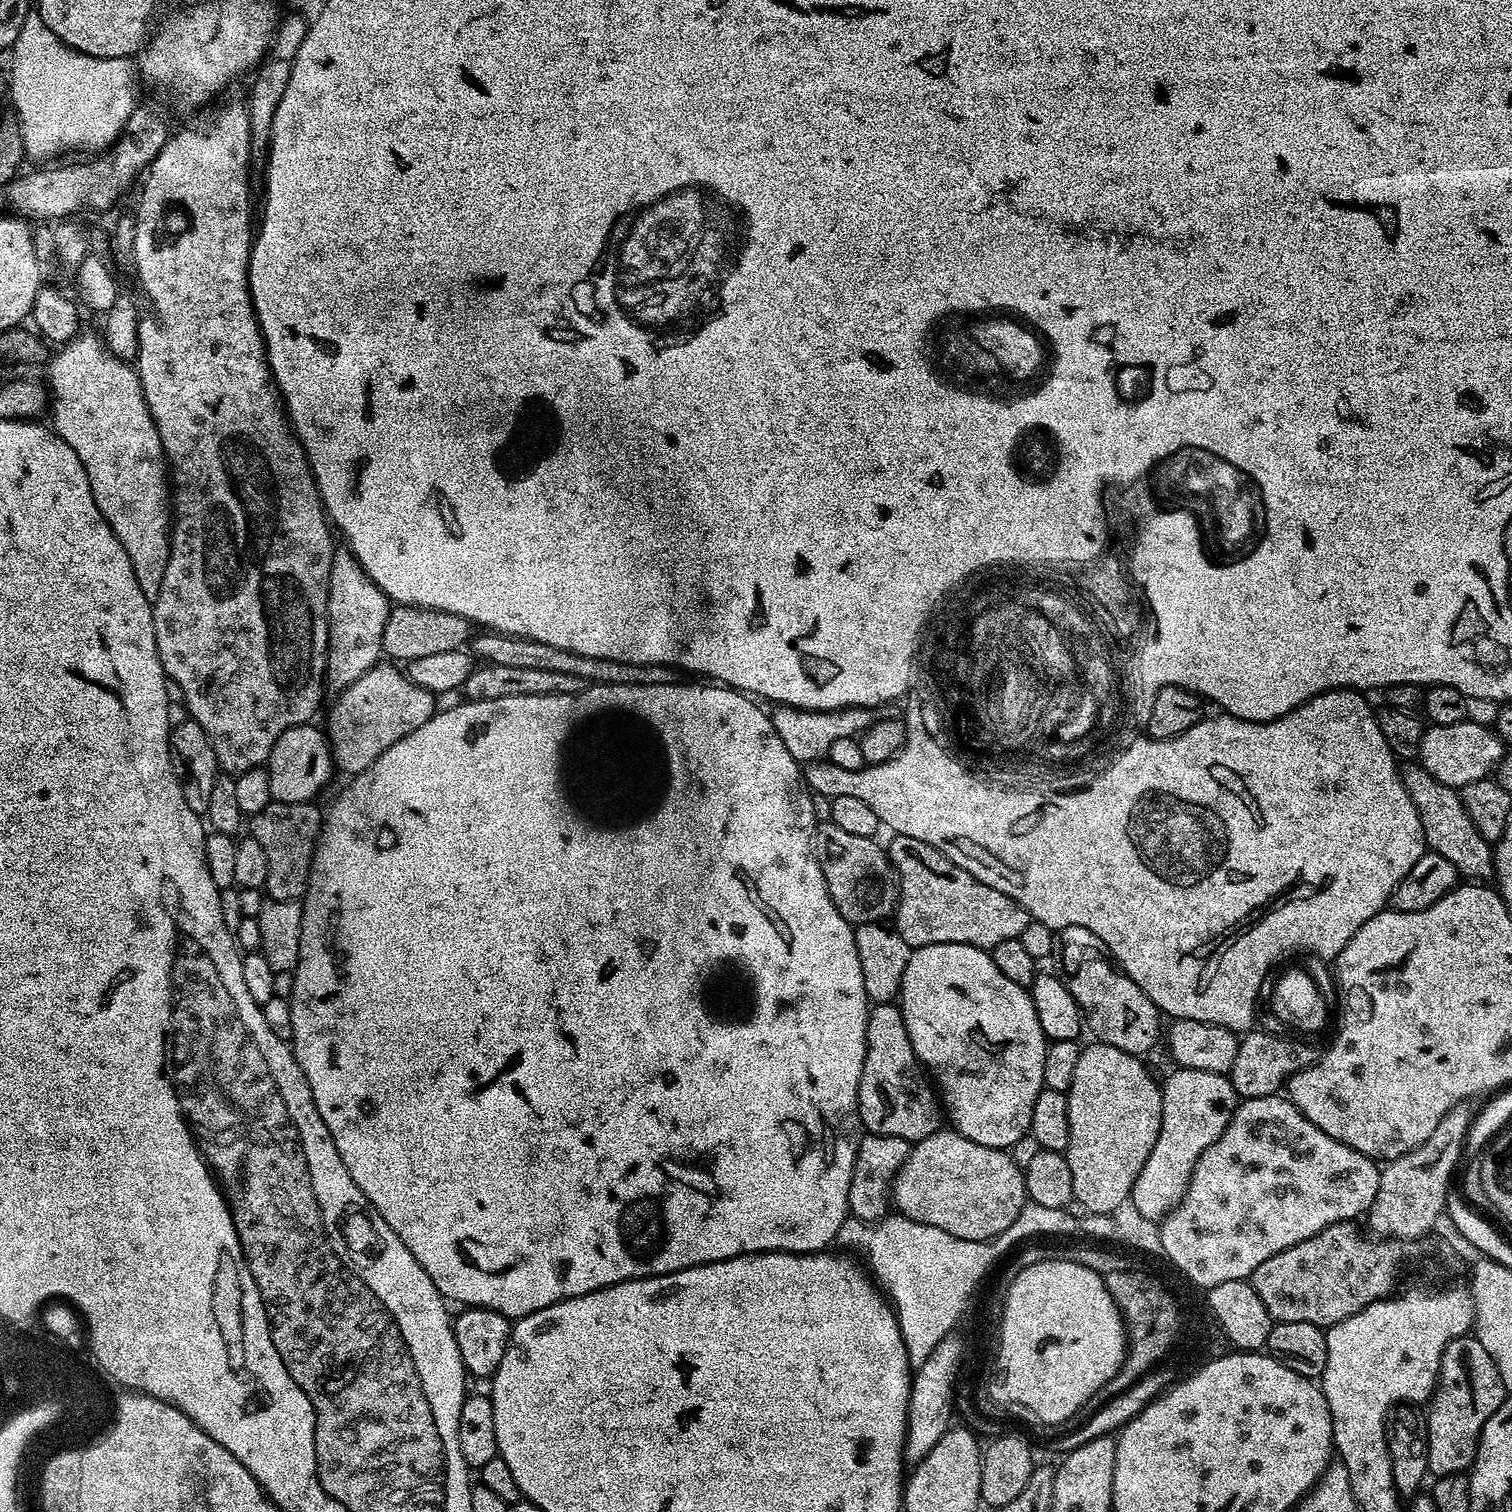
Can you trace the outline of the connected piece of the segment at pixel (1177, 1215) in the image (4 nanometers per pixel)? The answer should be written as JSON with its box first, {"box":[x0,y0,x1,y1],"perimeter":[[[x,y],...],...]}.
{"box":[1159,1094,1381,1290],"perimeter":[[[1277,1094],[1249,1100],[1241,1099],[1236,1105],[1226,1130],[1218,1138],[1218,1142],[1211,1144],[1202,1154],[1202,1158],[1198,1158],[1184,1197],[1176,1203],[1175,1208],[1163,1220],[1159,1221],[1163,1255],[1190,1283],[1201,1284],[1201,1289],[1204,1290],[1218,1286],[1218,1282],[1248,1280],[1252,1272],[1258,1270],[1258,1266],[1262,1262],[1266,1262],[1266,1258],[1274,1258],[1274,1254],[1278,1254],[1282,1250],[1290,1250],[1290,1246],[1298,1246],[1298,1242],[1306,1242],[1306,1238],[1314,1238],[1314,1234],[1326,1230],[1326,1226],[1352,1222],[1363,1217],[1374,1202],[1374,1194],[1378,1194],[1380,1170],[1381,1165],[1372,1157],[1362,1154],[1358,1150],[1330,1138],[1330,1134],[1318,1130],[1318,1126],[1314,1126],[1314,1122],[1310,1122],[1310,1118],[1306,1118],[1293,1106],[1287,1095]]]}

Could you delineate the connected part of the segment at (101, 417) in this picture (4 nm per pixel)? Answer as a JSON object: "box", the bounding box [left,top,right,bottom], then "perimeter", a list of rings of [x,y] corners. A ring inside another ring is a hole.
{"box":[46,331,170,601],"perimeter":[[[81,331],[73,340],[67,344],[57,347],[56,353],[47,361],[48,364],[48,380],[46,379],[46,388],[50,393],[50,413],[52,412],[51,427],[66,442],[66,446],[70,446],[70,450],[74,450],[74,454],[78,454],[78,462],[82,462],[82,466],[86,470],[86,478],[90,482],[90,490],[94,494],[94,502],[98,506],[98,510],[102,514],[102,518],[110,526],[110,530],[118,538],[118,542],[122,546],[122,550],[126,550],[126,558],[130,558],[130,566],[134,566],[134,578],[138,580],[138,590],[142,590],[142,594],[146,594],[148,601],[156,599],[158,590],[162,588],[162,574],[166,574],[166,562],[170,554],[170,484],[166,479],[166,461],[164,459],[164,447],[160,441],[160,435],[156,429],[156,423],[152,421],[150,410],[146,406],[146,398],[142,390],[142,382],[140,381],[139,371],[129,361],[122,360],[110,352],[104,344],[103,339],[95,332]]]}

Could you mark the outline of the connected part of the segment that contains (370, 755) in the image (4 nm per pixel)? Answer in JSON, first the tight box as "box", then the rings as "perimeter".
{"box":[326,662,436,774],"perimeter":[[[381,662],[366,670],[362,678],[351,684],[335,697],[336,705],[328,716],[326,735],[332,748],[332,762],[337,769],[347,774],[366,770],[378,754],[390,750],[398,738],[406,738],[422,722],[426,722],[436,710],[436,697],[422,686],[410,682],[395,663]]]}

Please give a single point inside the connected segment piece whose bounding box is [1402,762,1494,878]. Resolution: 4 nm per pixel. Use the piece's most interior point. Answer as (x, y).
(1447, 830)

